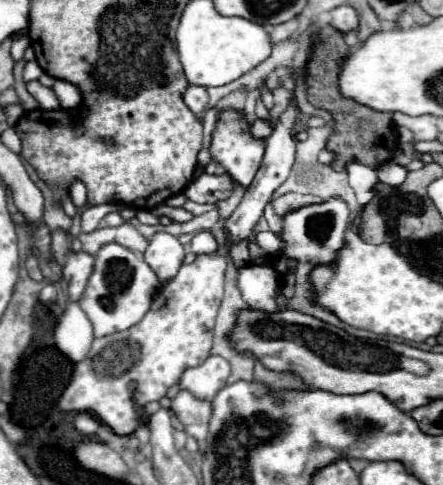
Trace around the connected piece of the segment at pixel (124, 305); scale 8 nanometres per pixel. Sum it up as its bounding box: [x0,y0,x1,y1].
[78,244,160,338]

